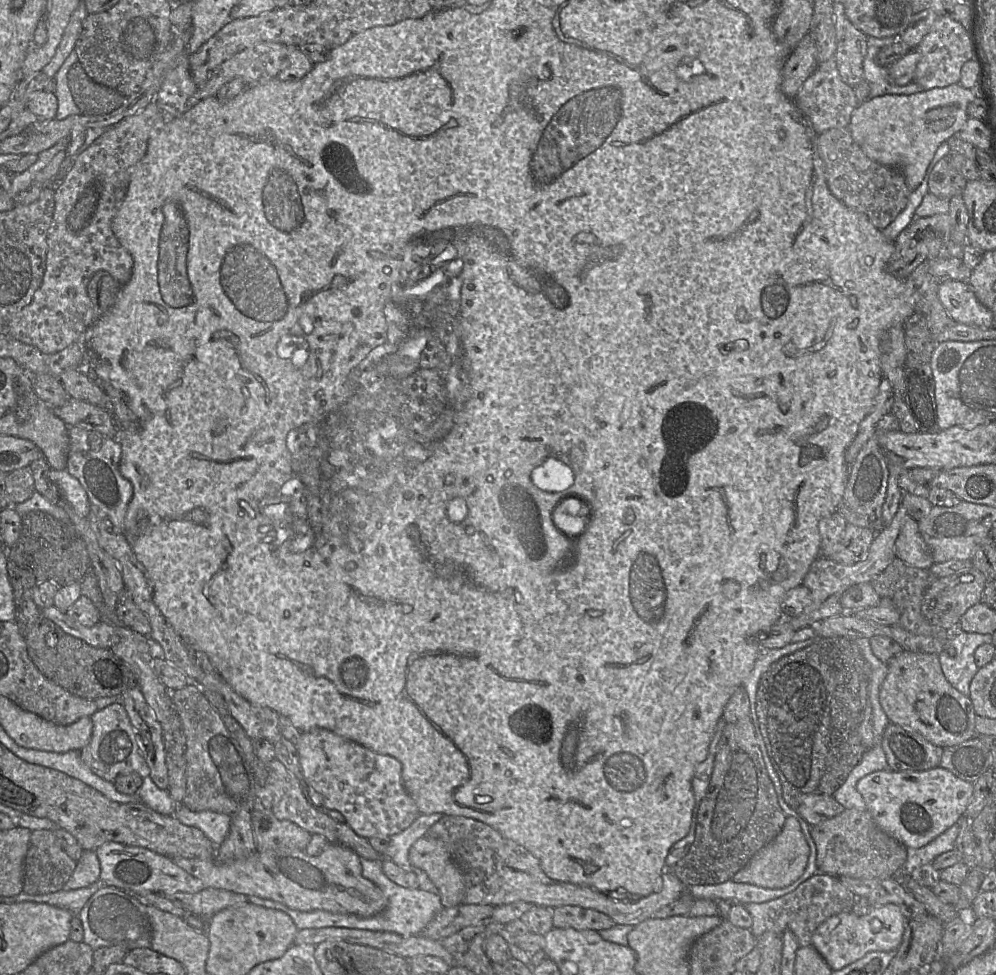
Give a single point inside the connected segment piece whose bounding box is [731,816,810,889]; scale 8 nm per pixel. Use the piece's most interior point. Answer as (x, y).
(782, 861)

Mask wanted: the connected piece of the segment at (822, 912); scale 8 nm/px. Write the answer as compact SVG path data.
M817 872L801 883L794 891L763 903L744 904L752 917L752 934L757 938L765 932L783 933L789 929L796 936L800 947L811 945L812 934L829 917L851 911L855 894L846 888L838 877Z

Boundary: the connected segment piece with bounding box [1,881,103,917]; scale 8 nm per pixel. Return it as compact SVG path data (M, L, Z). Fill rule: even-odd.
M97 881L87 887L58 891L46 895L29 895L24 892L12 897L1 897L2 904L14 904L21 902L43 903L51 906L69 910L73 917L78 916L79 912L88 899L103 885Z

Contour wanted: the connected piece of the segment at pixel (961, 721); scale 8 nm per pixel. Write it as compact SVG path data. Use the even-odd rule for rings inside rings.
M903 650L887 663L887 674L881 684L879 699L891 723L920 733L942 748L954 746L976 735L976 713L972 701L946 679L939 654Z

